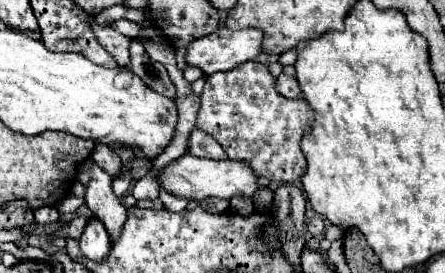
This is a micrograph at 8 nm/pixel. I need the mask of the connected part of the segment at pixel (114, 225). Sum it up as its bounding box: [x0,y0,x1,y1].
[77,158,127,240]

